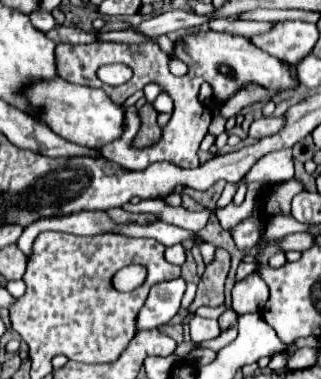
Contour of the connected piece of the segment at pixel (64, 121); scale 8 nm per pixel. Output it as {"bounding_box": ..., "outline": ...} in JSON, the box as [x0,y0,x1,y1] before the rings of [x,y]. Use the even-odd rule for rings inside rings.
{"bounding_box":[28,78,124,148],"outline":[[[62,78],[38,82],[28,88],[28,100],[42,108],[40,120],[48,124],[58,136],[88,148],[102,148],[124,134],[124,108],[114,104],[106,92],[90,86],[74,86]]]}

